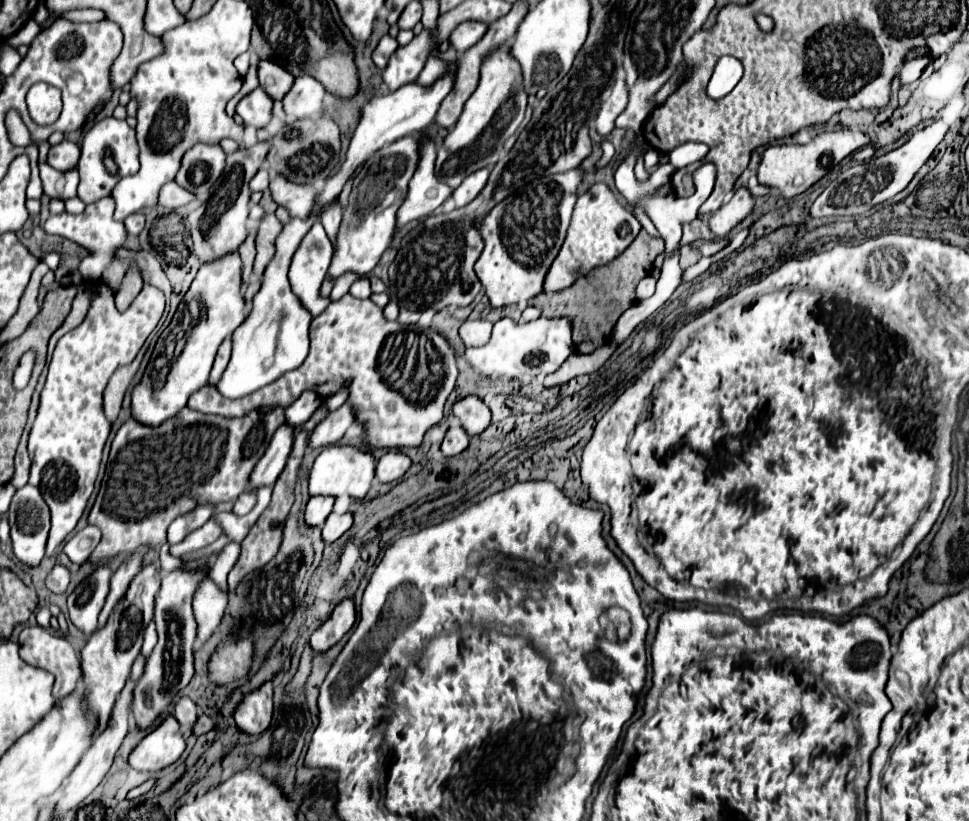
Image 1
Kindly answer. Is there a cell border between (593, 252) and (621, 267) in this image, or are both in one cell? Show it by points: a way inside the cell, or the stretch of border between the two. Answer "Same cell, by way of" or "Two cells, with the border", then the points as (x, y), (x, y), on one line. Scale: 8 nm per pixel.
Two cells, with the border (582, 278), (587, 276), (594, 268), (604, 267), (606, 264), (612, 263), (612, 260), (623, 254), (633, 242)

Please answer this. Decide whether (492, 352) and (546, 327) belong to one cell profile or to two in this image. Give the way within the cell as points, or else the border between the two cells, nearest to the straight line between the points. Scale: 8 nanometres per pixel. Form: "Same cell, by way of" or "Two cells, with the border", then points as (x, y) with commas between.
Same cell, by way of (519, 344)

